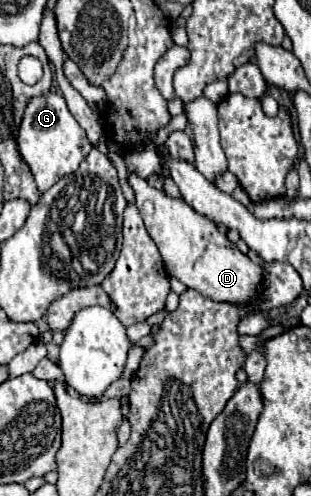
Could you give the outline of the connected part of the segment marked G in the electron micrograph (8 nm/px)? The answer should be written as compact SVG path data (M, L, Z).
M49 92L29 100L17 132L17 150L21 160L29 166L33 180L37 184L37 190L41 194L49 190L65 174L75 172L91 148L93 146L89 144L85 130L71 116L65 104L65 98L61 94Z

